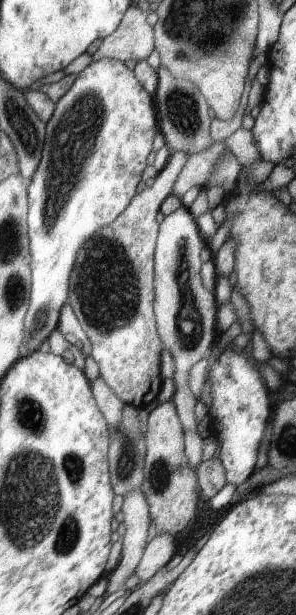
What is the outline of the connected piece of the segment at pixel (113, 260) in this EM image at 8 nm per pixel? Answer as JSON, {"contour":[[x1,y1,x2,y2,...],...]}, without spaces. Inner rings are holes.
{"contour":[[176,151,171,156,168,166,158,172,155,182,138,193,128,208,108,226,101,228,97,235,79,252,77,263,71,274,70,296,67,304,73,308,76,317,91,342,91,356,98,364,100,376,104,377,109,385,125,404,133,404,143,409,150,402,156,400,162,388,162,362,160,352,165,344,161,339,160,329,155,315,155,252,161,230,158,222,160,206,173,192,173,186,180,173,190,160,189,152]]}

